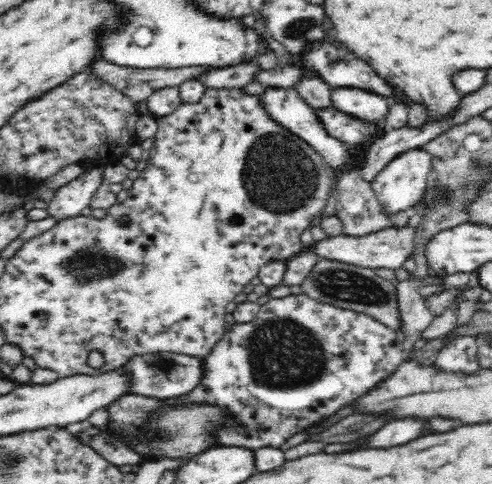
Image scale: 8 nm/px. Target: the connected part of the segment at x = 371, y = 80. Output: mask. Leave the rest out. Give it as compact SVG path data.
M313 44L313 48L309 48L307 52L297 55L297 62L320 77L331 88L350 87L359 88L360 90L375 92L381 96L393 96L393 88L379 78L371 66L363 60L359 60L352 51L345 48L343 44Z

